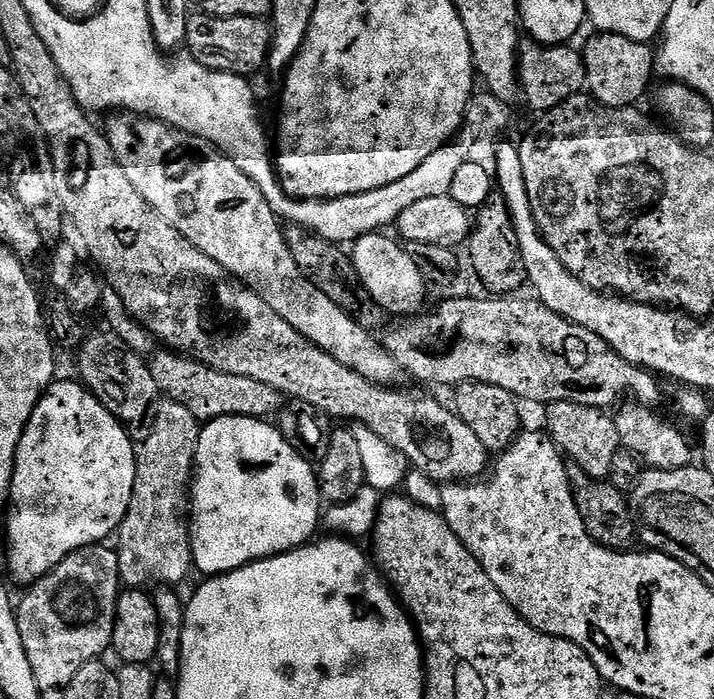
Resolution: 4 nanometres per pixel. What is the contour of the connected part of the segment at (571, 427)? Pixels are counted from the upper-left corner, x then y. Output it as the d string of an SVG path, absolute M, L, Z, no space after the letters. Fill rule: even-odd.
M552 402L547 405L547 408L548 428L546 427L546 432L547 435L551 436L553 444L560 449L569 461L572 459L571 463L582 469L591 480L607 481L613 472L615 456L622 448L618 430L615 428L615 419L611 415L605 414L601 409L587 408L584 404L577 402Z

